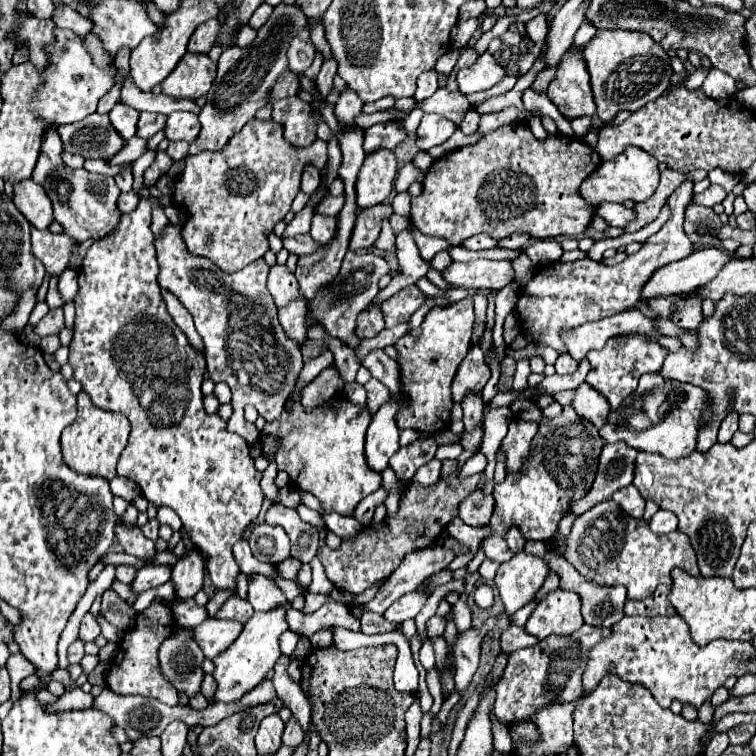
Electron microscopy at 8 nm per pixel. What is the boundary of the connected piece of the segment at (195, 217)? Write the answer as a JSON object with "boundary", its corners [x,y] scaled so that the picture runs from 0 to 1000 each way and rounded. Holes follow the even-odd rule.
{"boundary":[[[333,159],[317,175],[312,175],[296,198],[280,204],[272,198],[270,204],[246,206],[243,228],[230,241],[230,270],[246,280],[246,294],[241,299],[241,315],[257,339],[270,339],[280,344],[296,360],[312,360],[328,352],[331,347],[347,341],[354,328],[354,310],[360,302],[384,280],[386,265],[397,251],[397,233],[407,214],[421,217],[421,222],[431,214],[431,188],[418,185],[410,196],[389,196],[373,183],[373,167],[354,159]],[[280,312],[280,323],[272,317]]]}

